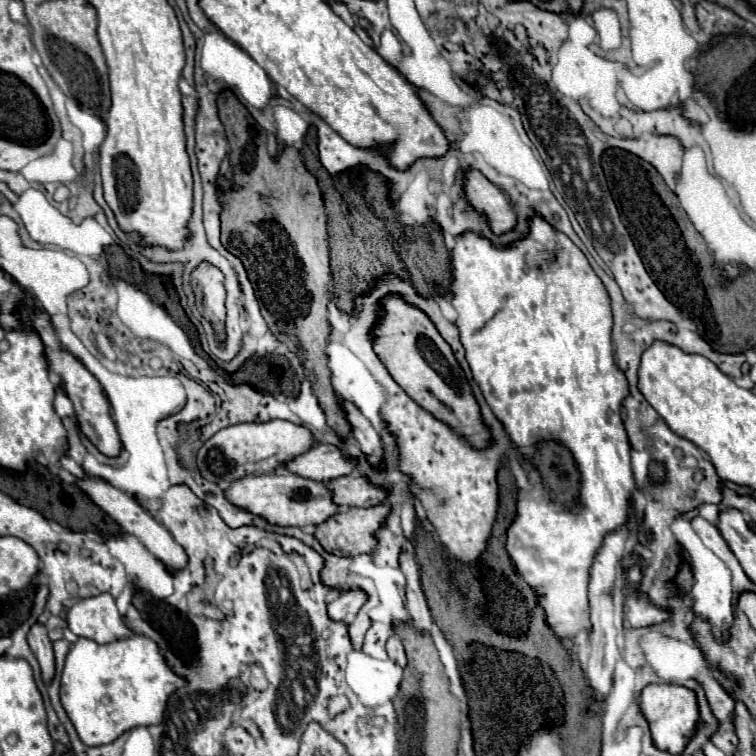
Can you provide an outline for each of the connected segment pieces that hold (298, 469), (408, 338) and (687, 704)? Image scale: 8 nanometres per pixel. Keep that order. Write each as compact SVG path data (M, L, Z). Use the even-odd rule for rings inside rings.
M316 443L312 445L312 449L308 449L308 453L302 453L300 457L288 461L284 469L298 477L326 483L330 479L350 475L354 471L354 465L356 463L352 459L342 457L338 447L328 443Z
M388 297L384 301L384 319L372 329L374 351L388 367L394 381L426 411L456 429L456 433L468 437L468 441L482 449L488 445L490 431L482 423L478 403L470 391L470 385L458 367L448 343L440 337L432 321L418 309L406 305L400 297Z
M650 683L640 691L638 701L640 701L640 713L648 721L652 743L662 751L682 755L682 751L686 749L686 745L700 727L700 709L696 693L674 683L660 683L660 685Z

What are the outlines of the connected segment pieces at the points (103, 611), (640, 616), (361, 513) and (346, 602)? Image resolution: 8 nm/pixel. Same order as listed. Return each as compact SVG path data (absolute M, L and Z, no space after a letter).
M108 593L80 599L66 609L64 619L74 635L94 639L96 643L110 643L132 635L124 617L116 611L114 597Z
M640 565L622 567L622 605L624 605L624 623L630 627L650 627L670 621L672 611L662 609L640 591L642 569Z
M384 503L368 507L368 509L356 509L356 507L338 509L338 513L328 517L328 521L316 525L314 537L318 539L318 543L322 545L324 551L328 551L336 557L356 557L362 553L370 553L376 545L374 531L380 527L380 523L384 523L388 511L390 511L390 507Z
M346 591L346 593L332 593L332 601L328 605L328 617L332 621L350 623L358 609L364 605L366 595L362 591Z

